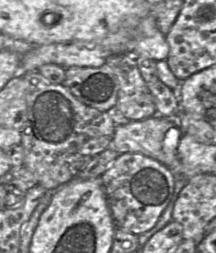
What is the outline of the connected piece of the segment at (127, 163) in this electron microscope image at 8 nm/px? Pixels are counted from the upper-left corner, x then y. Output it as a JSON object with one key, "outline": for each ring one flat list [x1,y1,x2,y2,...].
{"outline":[[122,153,101,175,105,198,116,229,140,235,152,229,168,206,175,174,161,162,141,153]]}

